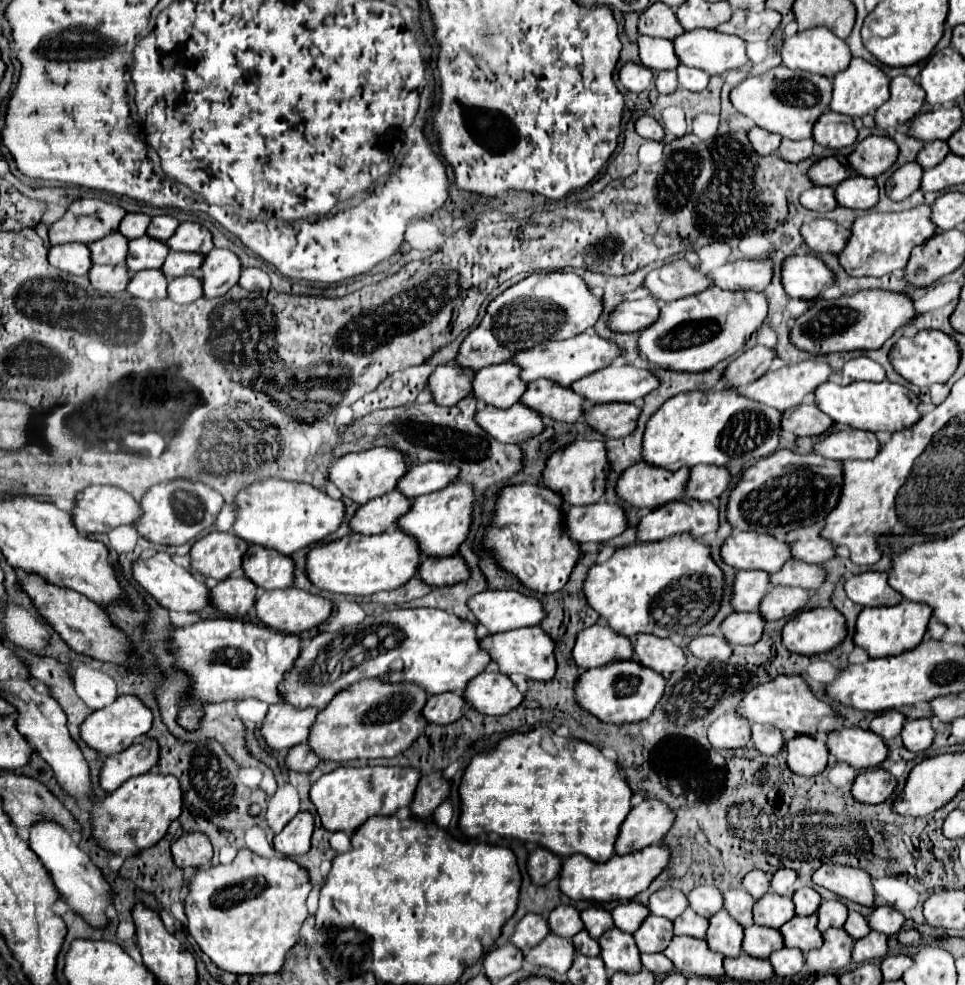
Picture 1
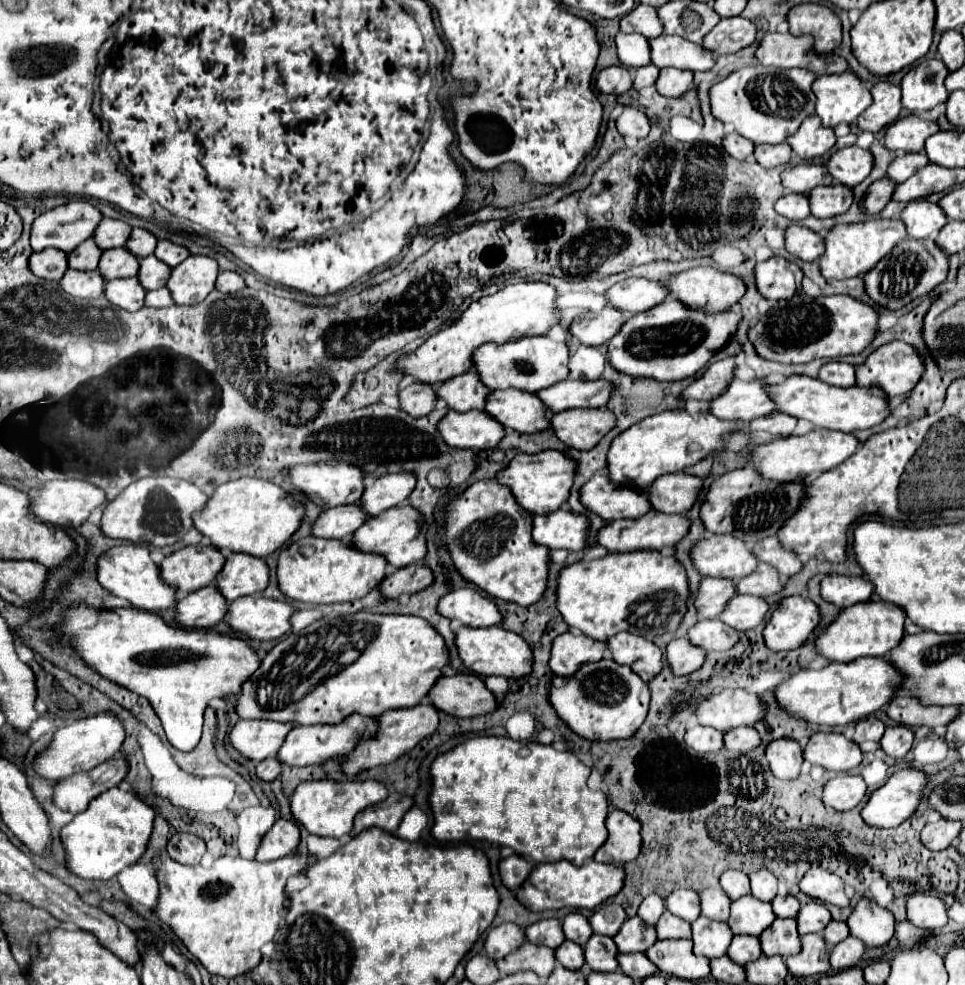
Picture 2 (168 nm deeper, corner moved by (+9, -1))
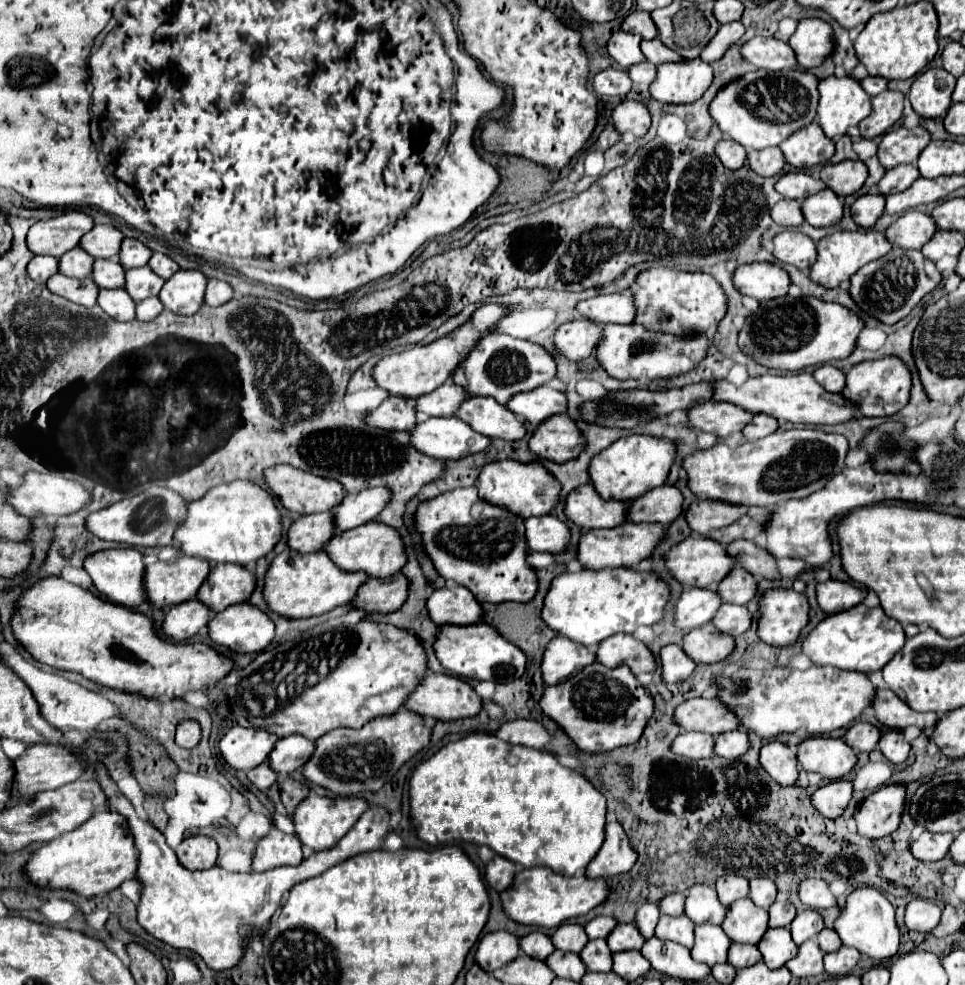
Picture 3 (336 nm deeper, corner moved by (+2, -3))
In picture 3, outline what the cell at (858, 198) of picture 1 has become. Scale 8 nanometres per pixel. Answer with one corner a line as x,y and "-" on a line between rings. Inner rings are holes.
822,189
820,193
804,199
802,213
804,219
814,227
836,225
844,215
844,201
832,193
832,189

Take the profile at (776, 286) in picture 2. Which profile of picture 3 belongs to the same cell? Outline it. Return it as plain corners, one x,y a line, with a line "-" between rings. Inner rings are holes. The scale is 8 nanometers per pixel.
750,263
738,265
734,273
734,285
742,295
758,301
770,301
788,295
792,281
788,273
774,263

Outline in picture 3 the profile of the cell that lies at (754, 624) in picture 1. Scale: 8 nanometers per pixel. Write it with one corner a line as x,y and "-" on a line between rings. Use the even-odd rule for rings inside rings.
712,623
690,629
684,637
682,649
696,663
718,663
734,651
734,637
720,633

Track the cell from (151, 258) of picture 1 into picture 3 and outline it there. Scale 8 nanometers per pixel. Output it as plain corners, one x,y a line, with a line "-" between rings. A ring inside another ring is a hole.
96,259
94,261
94,281
98,287
116,289
124,285
126,269
118,265
116,259

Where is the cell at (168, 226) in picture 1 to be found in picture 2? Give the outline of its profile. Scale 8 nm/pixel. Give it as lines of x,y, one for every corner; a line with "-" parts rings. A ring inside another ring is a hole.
133,229
127,243
125,243
125,249
129,253
133,253
137,259
143,259
155,251
155,245
157,245
157,239
149,231

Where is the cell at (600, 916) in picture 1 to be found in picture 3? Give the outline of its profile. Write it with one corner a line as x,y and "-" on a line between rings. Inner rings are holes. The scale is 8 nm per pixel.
564,923
564,925
560,925
554,931
552,943
560,951
576,951
576,953
580,953
580,949
584,949
584,945
588,943
588,935
584,933
582,925
578,925
578,923

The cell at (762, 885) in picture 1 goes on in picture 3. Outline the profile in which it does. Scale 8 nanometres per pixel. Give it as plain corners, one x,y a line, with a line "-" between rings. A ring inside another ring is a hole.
722,875
716,881
716,891
718,891
718,899
722,905
732,905
736,899
748,897
748,879
742,875

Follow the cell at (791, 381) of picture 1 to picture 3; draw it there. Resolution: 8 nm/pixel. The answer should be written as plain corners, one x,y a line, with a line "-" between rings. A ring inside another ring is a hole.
706,401
690,409
690,423
702,431
712,431
720,437
738,433
752,421
754,413
744,413
736,405
724,405
724,401

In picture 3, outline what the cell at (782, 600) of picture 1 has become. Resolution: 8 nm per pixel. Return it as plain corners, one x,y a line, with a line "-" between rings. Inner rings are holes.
724,603
716,617
714,617
714,625
726,633
726,635
742,635
750,629
752,625
752,613
746,605
732,605
732,603

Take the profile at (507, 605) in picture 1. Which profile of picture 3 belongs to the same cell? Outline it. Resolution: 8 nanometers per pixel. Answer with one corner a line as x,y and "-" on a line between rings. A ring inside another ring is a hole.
456,583
446,585
444,589
436,589
436,591
430,595
426,607
428,607
430,617
432,617
438,625
450,625
450,623
452,623
452,625
470,625
470,623
476,623
476,621
482,621
482,619
484,619
484,609
482,609
482,605
472,597
472,593
470,593
468,589
464,589
462,585
456,585

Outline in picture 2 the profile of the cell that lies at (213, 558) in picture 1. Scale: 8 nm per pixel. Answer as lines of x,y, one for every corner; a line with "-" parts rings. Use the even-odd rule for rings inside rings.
191,545
167,555
159,563
159,575
163,583
169,583
177,591
197,591
213,585
213,575
221,571
225,557
213,551
209,545

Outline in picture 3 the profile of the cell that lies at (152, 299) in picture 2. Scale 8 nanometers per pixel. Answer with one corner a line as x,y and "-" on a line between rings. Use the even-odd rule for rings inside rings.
148,297
148,299
144,299
144,301
138,303
136,317
140,321
150,321
150,319
158,317
162,309
164,309
164,305
160,305
160,299
158,297

